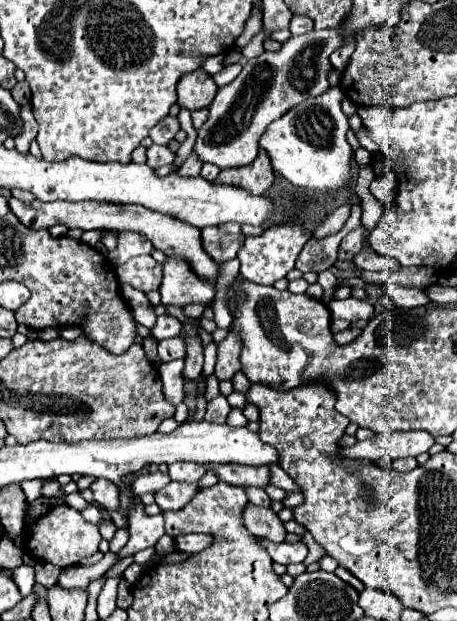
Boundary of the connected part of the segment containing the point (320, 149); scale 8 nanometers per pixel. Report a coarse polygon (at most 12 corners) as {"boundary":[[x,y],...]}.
{"boundary":[[339,87],[291,107],[261,135],[295,187],[335,195],[351,177]]}

